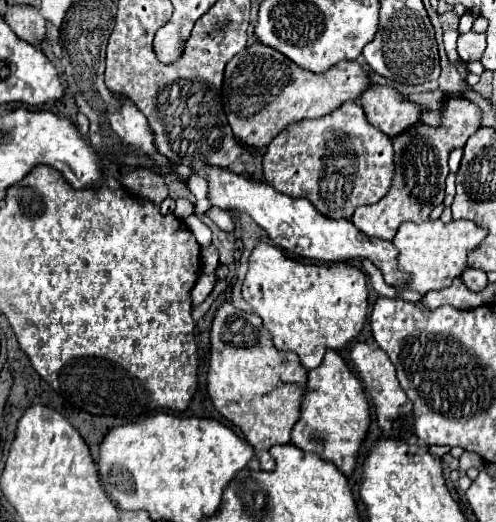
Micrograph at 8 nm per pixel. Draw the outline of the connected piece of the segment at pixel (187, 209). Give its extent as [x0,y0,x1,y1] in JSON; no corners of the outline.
[174,199,194,219]

